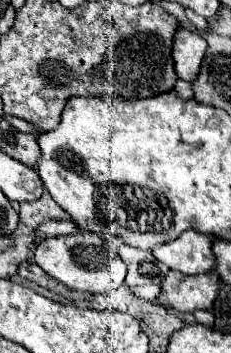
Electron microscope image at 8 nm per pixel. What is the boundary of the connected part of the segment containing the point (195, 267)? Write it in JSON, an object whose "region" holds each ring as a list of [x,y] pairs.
{"region":[[[185,231],[177,239],[157,245],[153,255],[173,271],[185,275],[213,271],[213,235],[201,235],[195,231]]]}

